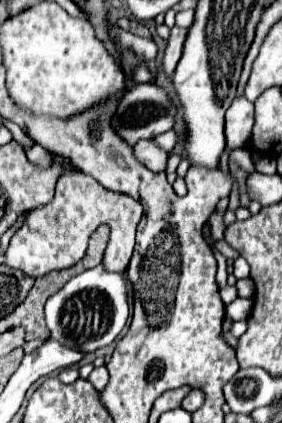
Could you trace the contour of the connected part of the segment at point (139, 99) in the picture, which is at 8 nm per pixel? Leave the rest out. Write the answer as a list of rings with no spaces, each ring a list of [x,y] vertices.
[[[141,84],[123,96],[117,114],[113,118],[113,126],[121,134],[121,138],[133,146],[143,138],[155,138],[157,134],[171,130],[175,124],[175,116],[177,116],[177,104],[171,102],[165,88],[159,88],[157,84]]]

